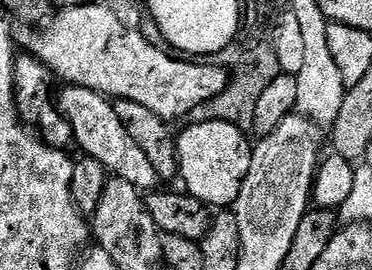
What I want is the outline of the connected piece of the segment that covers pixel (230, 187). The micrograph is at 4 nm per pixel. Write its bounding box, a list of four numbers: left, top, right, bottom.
[175,122,252,207]

